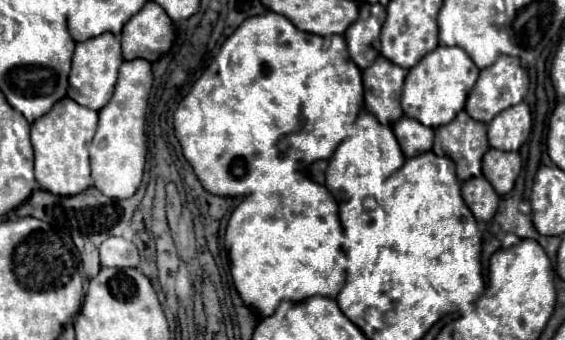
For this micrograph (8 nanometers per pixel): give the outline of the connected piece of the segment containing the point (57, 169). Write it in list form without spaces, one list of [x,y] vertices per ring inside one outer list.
[[[63,97],[39,121],[31,123],[31,143],[35,149],[35,179],[41,189],[69,197],[91,187],[89,143],[97,129],[97,111]]]

